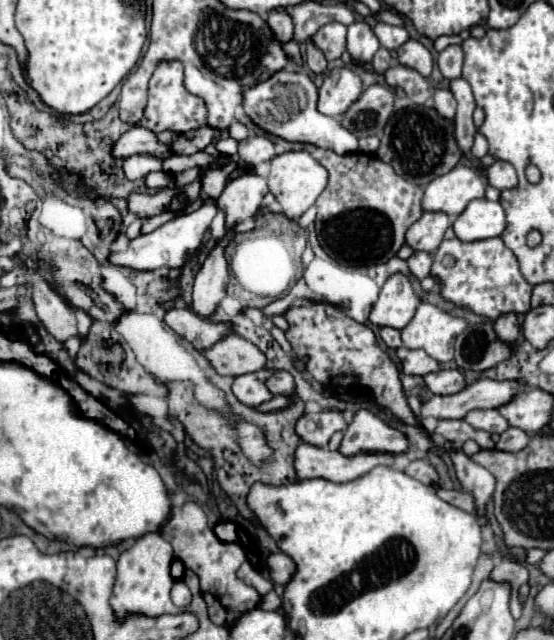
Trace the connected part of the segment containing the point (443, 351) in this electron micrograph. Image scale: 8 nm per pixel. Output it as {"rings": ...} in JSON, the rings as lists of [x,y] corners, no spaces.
{"rings":[[[420,302],[414,318],[402,328],[406,348],[422,348],[440,364],[454,358],[454,340],[464,332],[468,322],[452,316],[430,302]]]}

